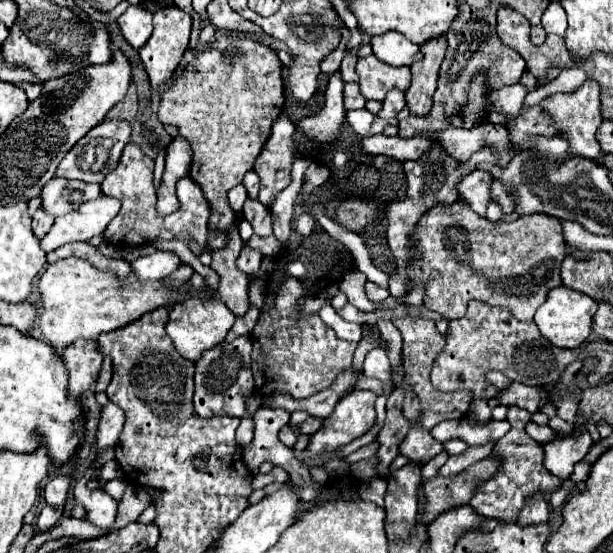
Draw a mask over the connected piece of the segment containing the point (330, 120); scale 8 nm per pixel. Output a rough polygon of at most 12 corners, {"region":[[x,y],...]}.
{"region":[[336,71],[324,109],[302,119],[298,131],[320,143],[336,139],[346,109],[342,77]]}

